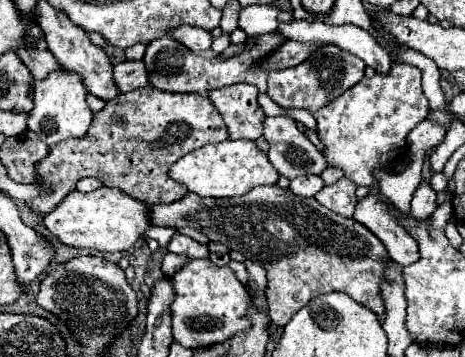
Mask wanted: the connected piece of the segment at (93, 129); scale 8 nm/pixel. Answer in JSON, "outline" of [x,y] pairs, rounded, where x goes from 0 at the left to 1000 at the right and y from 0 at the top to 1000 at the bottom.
{"outline":[[[323,241],[314,252],[258,263],[202,319],[185,381],[112,409],[103,437],[77,459],[77,510],[108,527],[108,538],[60,560],[56,583],[77,599],[103,599],[142,543],[159,538],[163,510],[185,493],[211,499],[224,521],[254,527],[310,571],[366,571],[391,555],[400,527],[370,499],[357,499],[357,476],[391,443],[391,431],[477,392],[486,392],[477,331],[469,331],[460,297],[426,263],[348,258]]]}

